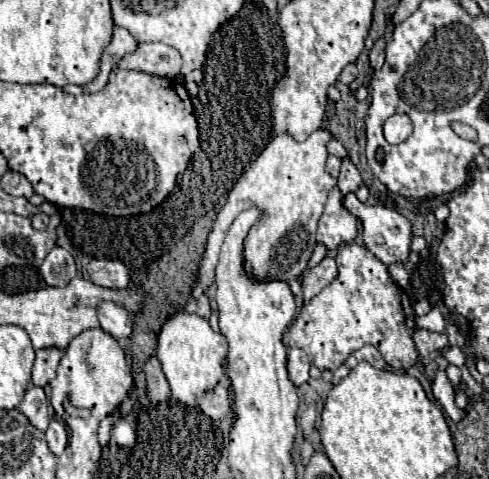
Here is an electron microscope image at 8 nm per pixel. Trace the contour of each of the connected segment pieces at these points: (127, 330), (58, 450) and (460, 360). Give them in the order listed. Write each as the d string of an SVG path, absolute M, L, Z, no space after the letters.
M101 301L97 303L97 317L101 329L111 333L115 339L125 339L131 335L133 321L129 311L123 305L117 305L113 301Z
M51 419L49 429L45 431L45 437L47 437L49 449L59 457L65 451L65 447L67 447L67 429L65 429L65 423L57 421L57 419Z
M449 347L449 355L445 355L445 359L457 367L463 367L466 362L466 354L461 347Z

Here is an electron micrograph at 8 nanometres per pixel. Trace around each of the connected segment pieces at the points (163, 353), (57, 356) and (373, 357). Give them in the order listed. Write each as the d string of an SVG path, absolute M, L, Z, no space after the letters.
M177 311L161 327L157 343L157 359L161 361L165 377L171 385L171 393L179 403L197 405L199 395L219 383L223 375L225 357L227 357L227 339L221 333L215 333L209 321L195 313Z
M49 347L49 349L37 349L35 351L35 365L33 365L33 383L45 387L49 381L55 379L57 365L63 357L65 349Z
M365 345L365 347L361 347L359 351L351 353L351 355L347 357L345 365L347 365L349 369L353 369L353 367L355 367L357 363L361 363L361 361L367 361L369 365L373 365L373 367L377 367L377 369L387 369L385 359L381 357L381 353L379 353L373 345Z

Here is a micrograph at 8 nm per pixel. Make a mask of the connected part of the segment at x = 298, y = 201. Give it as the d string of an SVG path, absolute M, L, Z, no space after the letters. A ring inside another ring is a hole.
M317 129L303 143L299 143L289 133L281 133L251 163L251 167L235 183L233 191L227 197L227 203L217 215L213 231L209 233L197 283L191 291L193 297L199 297L213 283L215 257L219 255L223 235L229 229L231 221L243 209L249 209L255 205L263 213L259 221L251 227L245 241L245 267L249 269L249 273L257 279L269 277L269 279L283 279L283 281L291 281L293 277L303 273L317 243L315 231L327 201L327 193L337 185L337 181L327 173L327 167L325 167L325 161L329 155L327 143L331 141L331 137L333 137L331 131ZM299 257L301 257L301 269L299 269Z

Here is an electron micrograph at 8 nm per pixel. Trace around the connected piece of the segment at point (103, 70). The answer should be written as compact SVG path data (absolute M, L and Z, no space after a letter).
M117 25L113 27L113 37L109 41L109 45L105 47L103 55L101 55L101 65L99 65L99 75L87 83L87 85L67 85L65 91L67 93L85 93L85 91L99 91L105 83L107 83L107 77L109 77L109 71L111 67L127 53L131 53L133 49L137 47L137 41L129 35L129 31L125 29L119 29Z

